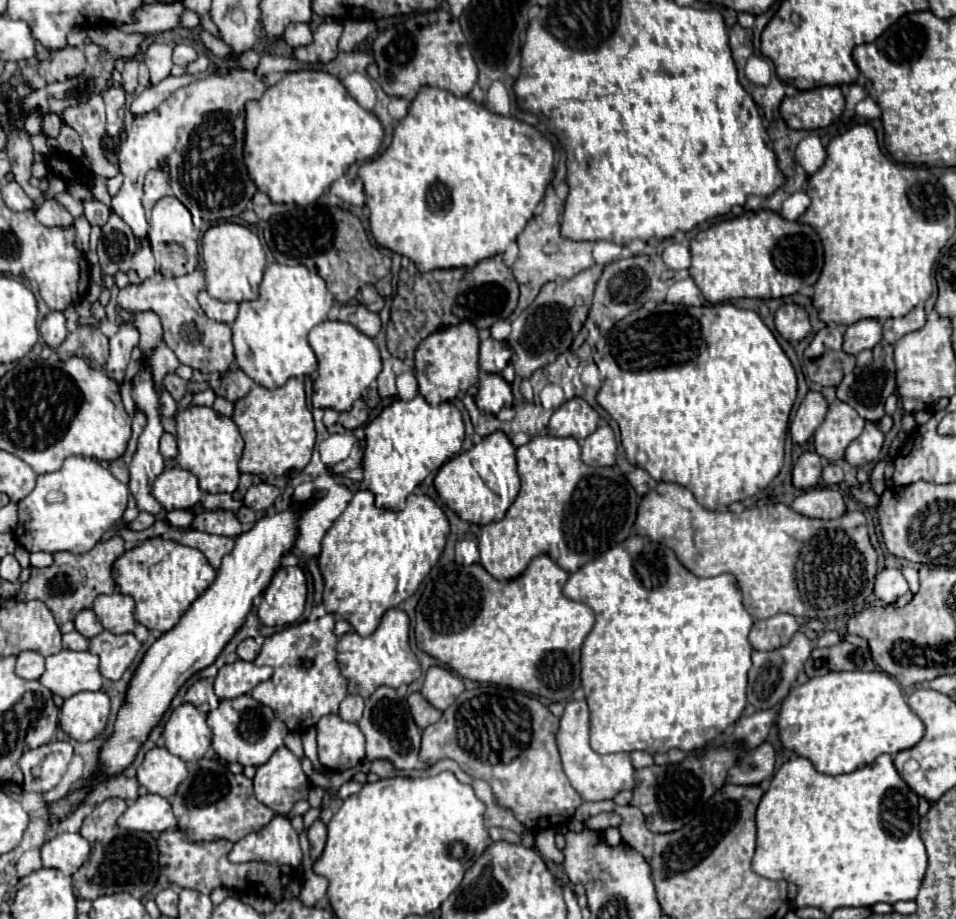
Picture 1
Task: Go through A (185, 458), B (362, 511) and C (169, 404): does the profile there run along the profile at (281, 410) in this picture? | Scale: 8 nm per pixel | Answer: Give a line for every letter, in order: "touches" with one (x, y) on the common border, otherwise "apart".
A: touches (243, 442)
B: apart
C: apart

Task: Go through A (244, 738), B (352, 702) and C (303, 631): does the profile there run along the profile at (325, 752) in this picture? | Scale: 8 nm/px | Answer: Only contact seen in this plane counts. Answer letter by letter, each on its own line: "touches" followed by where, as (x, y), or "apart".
A: apart
B: touches (346, 720)
C: touches (324, 716)

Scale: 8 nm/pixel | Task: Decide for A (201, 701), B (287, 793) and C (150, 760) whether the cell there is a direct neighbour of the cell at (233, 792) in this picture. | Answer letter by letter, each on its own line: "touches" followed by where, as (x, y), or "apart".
A: apart
B: touches (259, 800)
C: touches (183, 781)

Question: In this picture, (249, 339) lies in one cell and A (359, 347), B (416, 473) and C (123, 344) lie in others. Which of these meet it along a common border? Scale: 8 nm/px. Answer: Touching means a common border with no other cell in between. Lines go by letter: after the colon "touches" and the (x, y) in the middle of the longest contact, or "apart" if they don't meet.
A: touches (311, 346)
B: apart
C: apart

